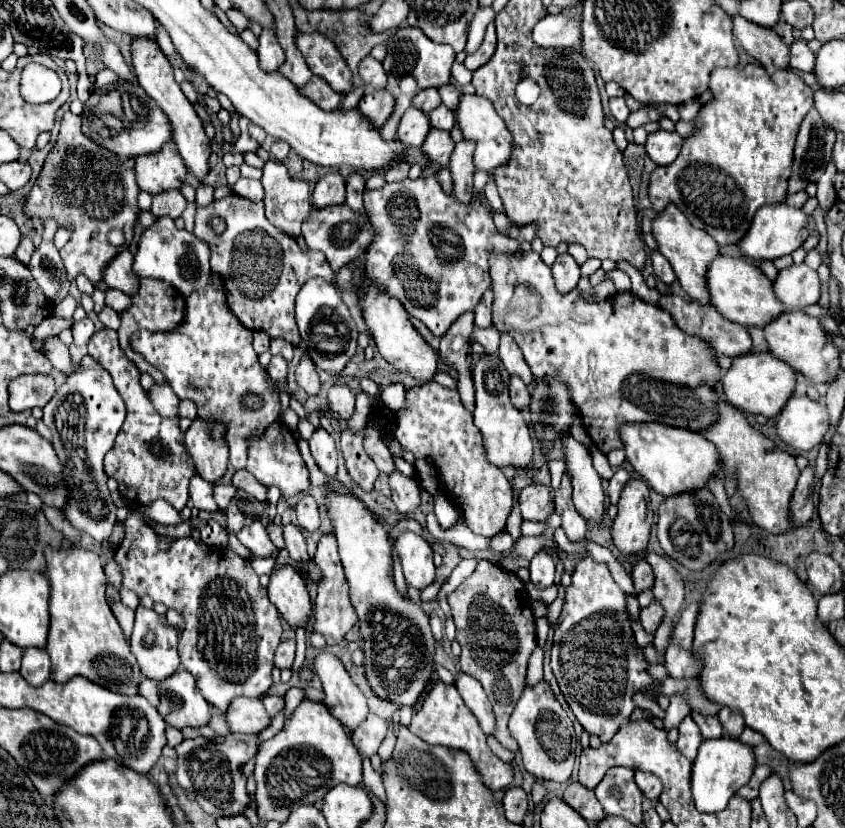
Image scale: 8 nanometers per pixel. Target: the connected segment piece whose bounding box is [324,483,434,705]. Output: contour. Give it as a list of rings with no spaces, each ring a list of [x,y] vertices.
[[[332,483],[324,485],[324,507],[328,513],[328,519],[332,523],[332,531],[338,539],[338,553],[346,571],[346,579],[350,583],[350,599],[352,605],[360,617],[360,637],[362,637],[362,649],[366,653],[364,667],[366,677],[370,681],[370,687],[378,697],[390,699],[398,705],[414,705],[420,697],[424,685],[432,679],[432,655],[434,655],[434,635],[430,631],[428,615],[420,605],[414,605],[406,601],[394,587],[392,579],[392,543],[390,535],[384,525],[376,521],[372,511],[364,505],[360,497],[354,493],[340,493]]]

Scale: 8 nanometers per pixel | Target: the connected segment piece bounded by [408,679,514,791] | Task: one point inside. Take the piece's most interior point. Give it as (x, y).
(443, 719)

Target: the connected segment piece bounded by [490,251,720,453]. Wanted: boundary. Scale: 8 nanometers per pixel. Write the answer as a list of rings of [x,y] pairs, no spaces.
[[[524,251],[524,255],[518,259],[516,255],[498,255],[498,257],[490,257],[490,275],[492,275],[492,289],[494,289],[494,305],[492,305],[492,323],[494,329],[498,333],[510,333],[512,339],[518,343],[526,363],[532,369],[532,375],[536,379],[542,379],[542,373],[554,373],[554,377],[558,377],[560,381],[566,381],[568,389],[570,389],[570,397],[574,401],[574,405],[580,409],[586,433],[592,437],[592,441],[604,451],[608,453],[610,449],[622,447],[622,441],[618,437],[618,427],[630,421],[658,421],[664,425],[674,425],[674,427],[688,427],[692,431],[700,431],[706,429],[714,419],[716,419],[716,397],[714,397],[714,383],[720,379],[720,369],[718,365],[712,361],[710,353],[712,349],[708,347],[708,343],[704,343],[698,337],[690,337],[688,333],[684,333],[682,329],[678,329],[678,325],[674,325],[674,319],[670,317],[670,313],[666,313],[660,307],[648,305],[644,301],[640,301],[634,293],[626,291],[626,293],[616,293],[604,301],[598,303],[586,303],[578,291],[570,291],[566,295],[558,293],[554,287],[554,279],[552,279],[552,271],[548,265],[544,265],[544,261],[540,259],[538,253],[534,251]]]

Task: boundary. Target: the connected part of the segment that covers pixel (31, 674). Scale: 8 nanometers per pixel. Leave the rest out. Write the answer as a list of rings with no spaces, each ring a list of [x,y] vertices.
[[[38,647],[24,649],[20,675],[30,685],[42,685],[50,677],[50,657],[46,649],[38,649]]]

